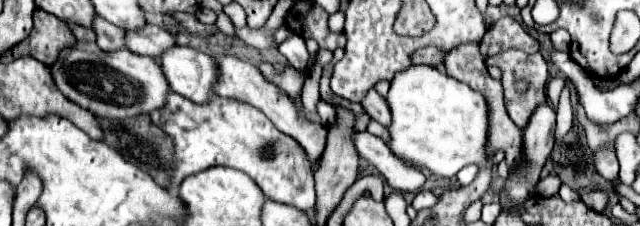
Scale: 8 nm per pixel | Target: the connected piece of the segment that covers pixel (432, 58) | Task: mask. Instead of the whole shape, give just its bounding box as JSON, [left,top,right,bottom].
[412,46,446,68]

